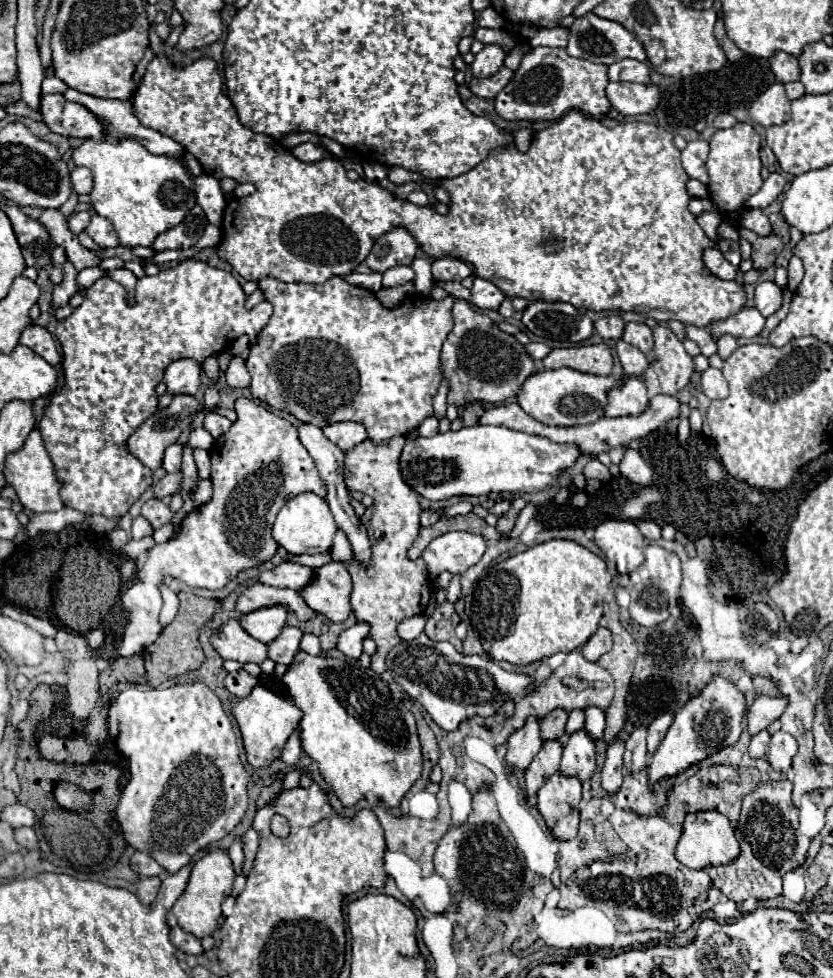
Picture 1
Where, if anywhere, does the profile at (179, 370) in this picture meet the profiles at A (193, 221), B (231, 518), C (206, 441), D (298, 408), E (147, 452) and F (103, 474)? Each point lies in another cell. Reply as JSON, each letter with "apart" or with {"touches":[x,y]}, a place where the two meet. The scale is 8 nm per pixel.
{"A":"apart","B":"apart","C":"apart","D":"apart","E":{"touches":[182,394]},"F":{"touches":[179,359]}}

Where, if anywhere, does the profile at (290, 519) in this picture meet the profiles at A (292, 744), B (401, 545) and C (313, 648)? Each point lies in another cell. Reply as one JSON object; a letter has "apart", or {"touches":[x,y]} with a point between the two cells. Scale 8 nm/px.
{"A":"apart","B":{"touches":[332,541]},"C":"apart"}

